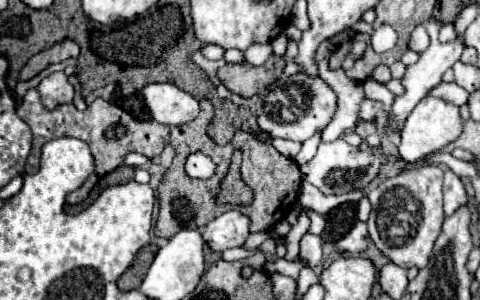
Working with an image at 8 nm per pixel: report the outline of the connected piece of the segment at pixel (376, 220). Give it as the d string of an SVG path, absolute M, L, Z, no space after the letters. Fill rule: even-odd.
M439 167L409 169L393 179L387 179L377 189L369 191L367 199L373 205L369 217L369 237L375 247L399 267L423 269L433 251L433 243L443 225L443 171ZM413 195L413 199L411 199Z

